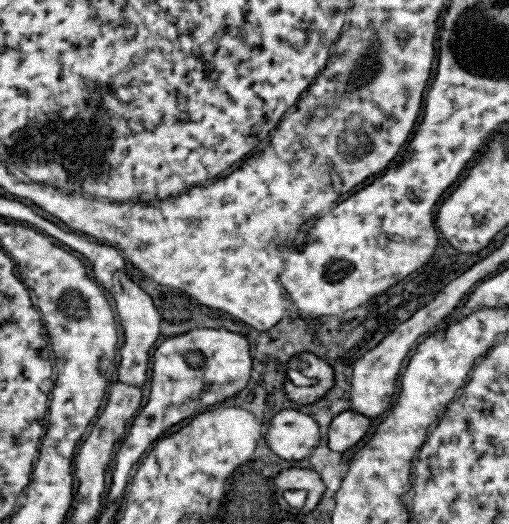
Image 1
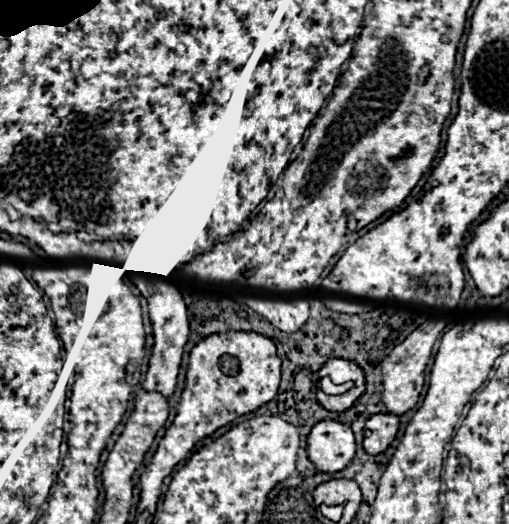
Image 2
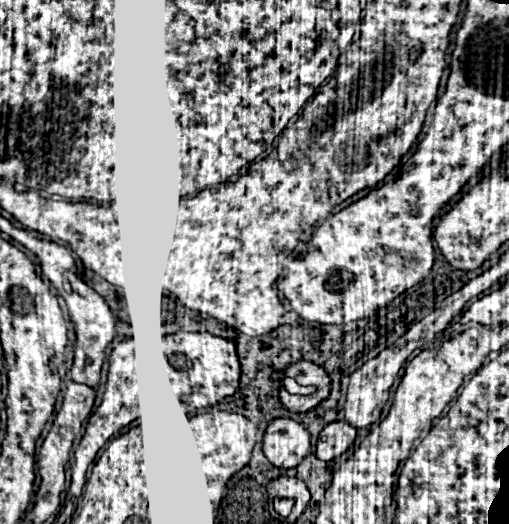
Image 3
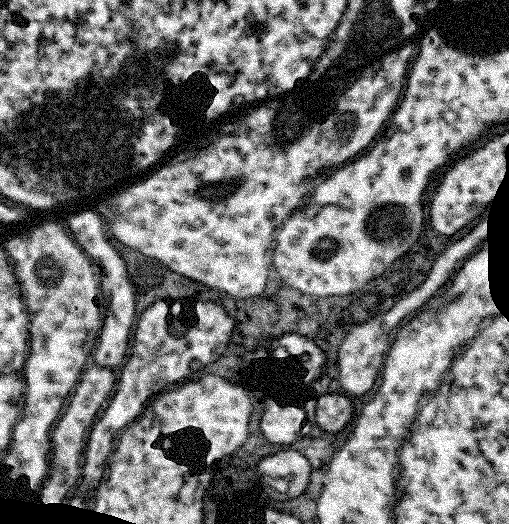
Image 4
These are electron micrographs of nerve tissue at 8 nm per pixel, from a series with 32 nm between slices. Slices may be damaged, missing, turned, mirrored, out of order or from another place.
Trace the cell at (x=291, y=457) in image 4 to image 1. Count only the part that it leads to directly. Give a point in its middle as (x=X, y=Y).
(x=293, y=478)

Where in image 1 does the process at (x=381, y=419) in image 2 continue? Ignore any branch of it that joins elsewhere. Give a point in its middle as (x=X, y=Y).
(x=348, y=429)

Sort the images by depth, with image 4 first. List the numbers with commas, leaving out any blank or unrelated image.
4, 2, 3, 1

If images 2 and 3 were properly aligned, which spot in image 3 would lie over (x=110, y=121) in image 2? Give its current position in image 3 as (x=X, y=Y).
(x=85, y=88)

